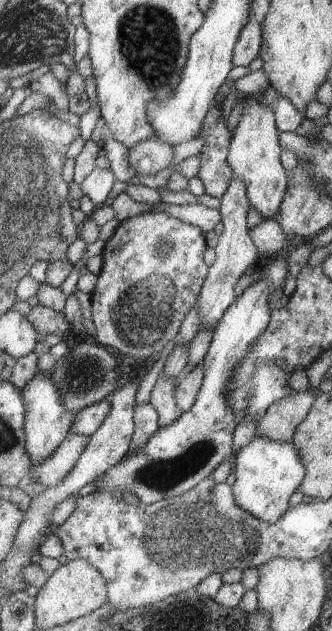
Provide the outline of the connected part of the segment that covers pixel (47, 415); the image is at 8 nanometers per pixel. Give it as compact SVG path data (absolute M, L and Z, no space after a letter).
M38 374L23 388L22 395L26 401L26 447L27 454L31 455L33 467L42 464L46 458L54 454L54 450L67 438L74 422L74 413L68 412L64 406L64 399L60 398L57 383L51 374Z

